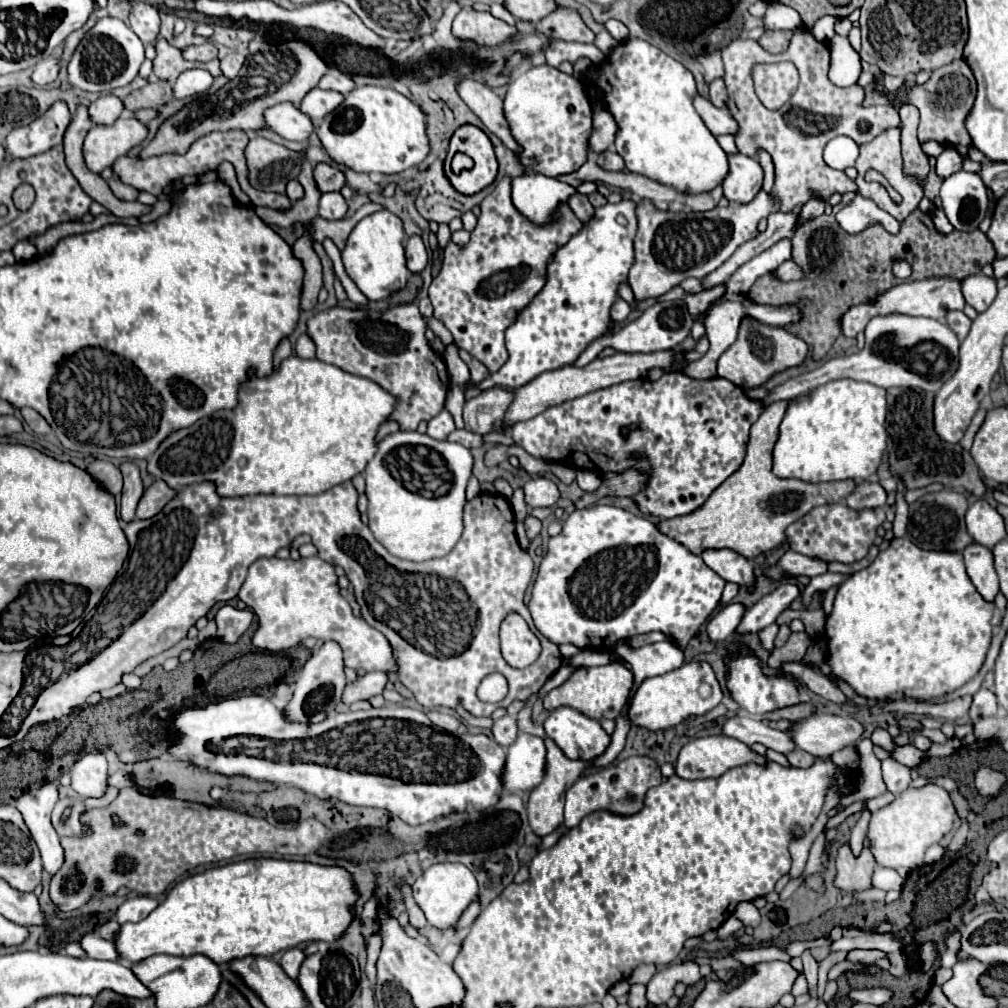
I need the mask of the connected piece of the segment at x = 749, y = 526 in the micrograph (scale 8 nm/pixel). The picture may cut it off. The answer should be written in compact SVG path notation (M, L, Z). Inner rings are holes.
M774 402L764 408L762 416L750 428L750 440L746 444L746 460L738 472L730 474L698 508L686 516L676 516L670 520L660 520L658 530L672 540L686 546L692 554L700 556L708 548L722 550L730 548L744 558L758 558L760 554L770 552L786 540L784 530L808 514L814 506L844 502L846 496L854 490L852 480L826 482L826 484L808 484L802 480L782 480L772 474L772 446L778 438L778 426L786 412L788 402Z

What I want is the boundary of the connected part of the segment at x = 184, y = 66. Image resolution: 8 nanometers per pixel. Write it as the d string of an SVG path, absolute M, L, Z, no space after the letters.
M164 38L156 42L156 58L154 58L154 74L156 78L176 82L178 76L190 68L204 68L208 70L214 78L222 74L220 70L220 60L214 58L210 62L188 62L182 58L182 52L176 46L170 46Z

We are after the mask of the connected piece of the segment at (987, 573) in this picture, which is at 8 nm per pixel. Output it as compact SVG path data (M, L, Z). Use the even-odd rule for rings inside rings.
M972 542L964 548L964 560L966 560L966 572L978 592L984 596L984 600L994 600L994 596L1000 592L998 588L998 574L994 570L994 556L992 550Z

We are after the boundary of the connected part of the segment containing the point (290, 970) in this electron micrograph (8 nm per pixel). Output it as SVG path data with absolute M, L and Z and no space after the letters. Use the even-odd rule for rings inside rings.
M290 948L290 950L286 950L284 954L282 954L282 958L280 958L280 966L284 968L284 972L290 976L290 978L296 978L298 976L298 970L300 970L300 966L302 966L302 962L304 962L304 952L300 950L300 948Z

